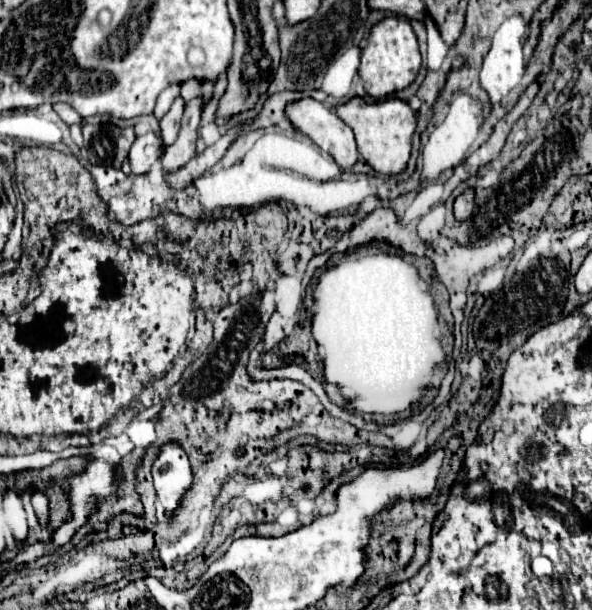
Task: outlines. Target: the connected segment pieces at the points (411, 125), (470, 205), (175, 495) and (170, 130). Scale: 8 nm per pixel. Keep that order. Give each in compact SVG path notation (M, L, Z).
M353 97L351 101L337 105L335 115L353 129L355 143L359 155L377 171L385 175L393 175L405 169L409 151L411 151L411 133L415 129L415 113L409 109L409 105L397 97L379 99L373 103L367 103L361 97Z
M467 187L467 189L455 199L455 203L453 203L455 219L457 219L457 221L467 221L467 219L471 219L473 209L475 209L475 189L473 189L473 187Z
M169 439L159 447L159 455L153 463L151 473L157 489L157 499L165 511L165 517L169 519L193 481L187 453L179 441Z
M177 97L169 109L169 113L161 119L161 133L163 133L163 141L165 145L171 145L177 139L179 133L179 125L181 125L181 115L183 115L183 97Z

